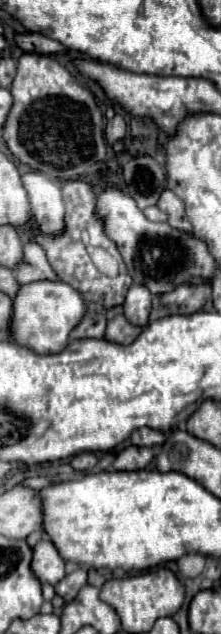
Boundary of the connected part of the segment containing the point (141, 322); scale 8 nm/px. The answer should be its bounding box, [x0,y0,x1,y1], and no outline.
[125,285,151,327]

